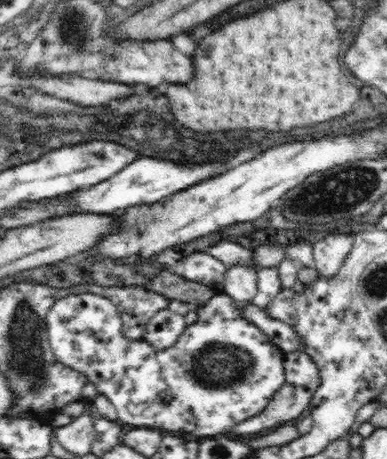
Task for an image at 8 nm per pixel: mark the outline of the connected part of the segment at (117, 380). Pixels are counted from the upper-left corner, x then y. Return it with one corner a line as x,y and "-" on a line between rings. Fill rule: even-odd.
85,292
77,295
67,295
67,297
63,297
63,299
54,302
51,309
47,312
44,322
45,335
49,338
50,347
55,358
57,358
61,364
83,373
88,381
92,381
96,385
98,393
105,395
105,397
107,397
107,399
113,404
117,413
117,418
121,419
123,423
154,429
167,429
167,431
181,431
181,433
189,433
189,435
185,436
190,438
195,437
195,435
199,438
205,435
209,437
209,435
229,432
230,429
238,423
259,415
272,400
274,393
284,384
285,381
285,354
269,341
269,336
267,336
264,331
261,331
261,329
259,329
259,327
254,323
247,321
246,317
240,315
240,311
245,306
246,302
235,301
224,292
216,292
214,296
205,303
205,305
200,305
198,303
196,310
196,313
198,314
197,321
186,326
181,337
175,341
171,348
155,350
147,340
130,340
125,336
125,334
123,334
122,317
117,311
117,306
115,306
111,300
95,293

